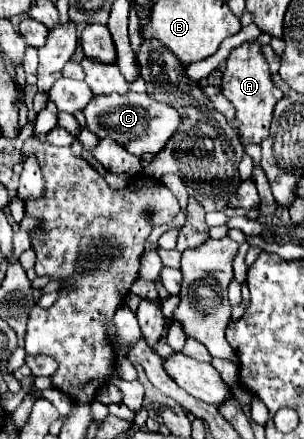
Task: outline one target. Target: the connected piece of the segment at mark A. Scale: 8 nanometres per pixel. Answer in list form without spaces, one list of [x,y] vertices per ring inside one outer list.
[[[243,43],[239,47],[235,47],[231,51],[231,55],[227,57],[227,67],[223,73],[223,83],[221,83],[221,93],[233,103],[235,111],[237,111],[237,131],[239,131],[239,139],[245,145],[251,143],[261,143],[263,139],[269,137],[269,125],[271,125],[271,117],[273,117],[273,109],[275,103],[283,97],[283,91],[277,89],[271,83],[271,73],[269,73],[269,65],[261,53],[261,45],[259,43]]]

